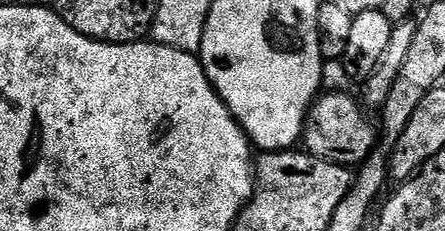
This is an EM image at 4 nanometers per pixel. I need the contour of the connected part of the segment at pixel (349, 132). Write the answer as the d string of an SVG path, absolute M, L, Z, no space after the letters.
M327 91L315 99L304 129L304 148L310 155L343 166L357 166L368 158L376 143L376 124L365 116L363 105L351 96L345 92Z

